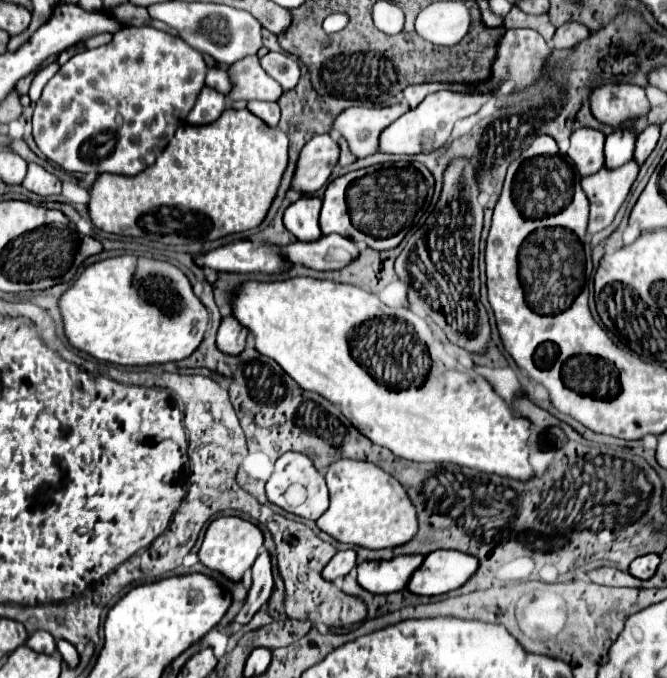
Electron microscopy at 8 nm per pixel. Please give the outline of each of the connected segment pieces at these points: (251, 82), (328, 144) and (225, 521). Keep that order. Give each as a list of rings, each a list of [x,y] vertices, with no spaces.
[[[250,56],[232,64],[228,72],[234,82],[232,92],[226,96],[228,102],[234,100],[278,102],[280,94],[284,94],[284,88],[262,70],[258,56]]]
[[[330,134],[312,138],[300,154],[292,178],[292,188],[304,194],[306,192],[314,194],[328,182],[330,172],[336,166],[338,158],[340,158],[340,146],[336,140],[332,140]]]
[[[220,516],[214,522],[210,522],[210,526],[204,534],[204,542],[198,550],[198,558],[206,568],[220,572],[226,580],[240,582],[242,576],[246,574],[246,570],[258,558],[262,542],[264,542],[264,536],[256,524],[242,520],[238,516]]]

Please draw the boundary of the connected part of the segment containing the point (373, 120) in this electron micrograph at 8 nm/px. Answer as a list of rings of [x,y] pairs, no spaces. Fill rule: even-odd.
[[[367,102],[360,106],[352,106],[336,118],[334,130],[338,130],[340,136],[348,140],[354,156],[364,158],[380,150],[378,148],[380,132],[408,110],[410,110],[408,104],[394,104],[383,108]]]

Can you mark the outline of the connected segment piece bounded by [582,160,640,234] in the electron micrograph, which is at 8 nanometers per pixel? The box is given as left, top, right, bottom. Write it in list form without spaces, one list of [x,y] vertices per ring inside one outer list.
[[[630,160],[616,170],[602,168],[596,174],[582,178],[582,188],[590,200],[590,234],[600,232],[614,220],[618,208],[630,192],[632,182],[638,176],[638,170],[640,166],[634,160]]]

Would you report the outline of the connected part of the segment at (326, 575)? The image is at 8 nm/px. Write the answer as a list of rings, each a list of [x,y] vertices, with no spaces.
[[[354,550],[338,552],[328,562],[328,566],[322,570],[322,578],[328,582],[336,582],[336,578],[344,578],[354,566],[356,566],[356,552]]]

